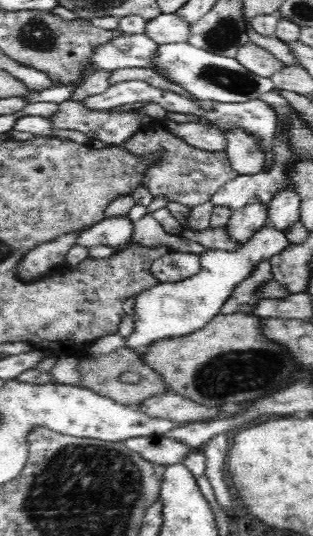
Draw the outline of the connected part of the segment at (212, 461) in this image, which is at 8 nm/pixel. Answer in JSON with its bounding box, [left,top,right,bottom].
[200,436,232,516]

